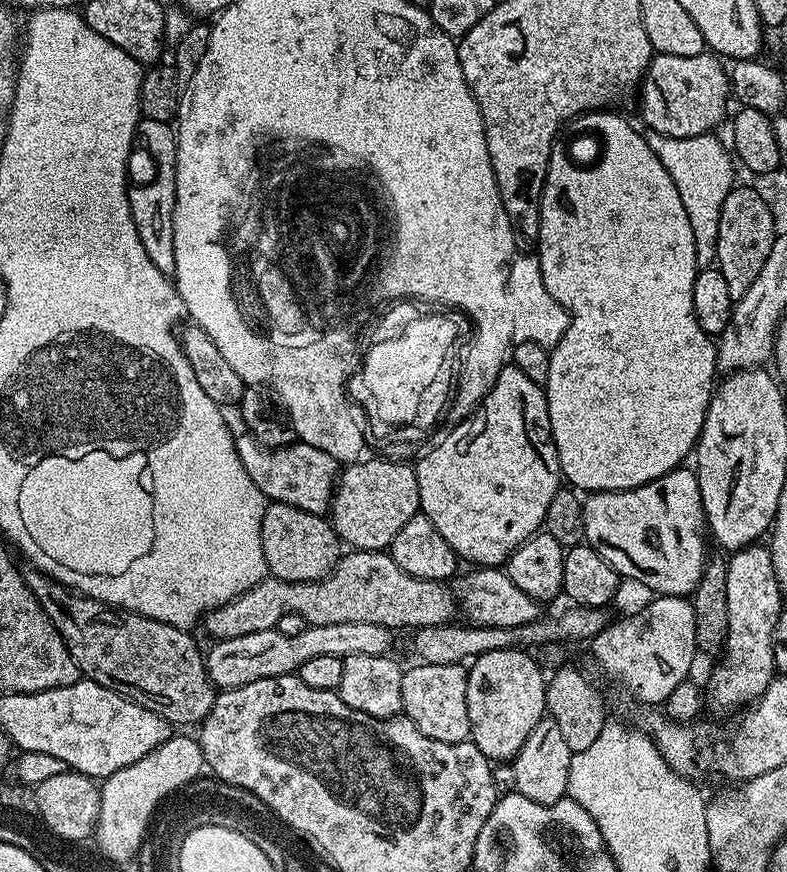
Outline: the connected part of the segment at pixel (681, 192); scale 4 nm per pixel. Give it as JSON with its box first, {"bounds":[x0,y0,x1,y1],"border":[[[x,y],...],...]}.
{"bounds":[646,132,737,269],"border":[[[648,132],[646,136],[650,150],[654,150],[654,154],[658,154],[658,162],[666,166],[666,174],[674,178],[674,186],[678,186],[678,198],[682,198],[682,206],[686,206],[686,218],[690,218],[690,230],[694,230],[697,269],[710,268],[716,263],[718,218],[722,218],[722,202],[726,202],[726,194],[730,194],[737,183],[736,172],[732,169],[734,160],[729,149],[725,141],[723,144],[714,137],[705,134],[694,138],[670,138],[657,132]]]}

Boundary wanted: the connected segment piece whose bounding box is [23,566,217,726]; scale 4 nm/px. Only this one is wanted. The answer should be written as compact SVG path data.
M25 567L23 574L26 586L42 606L46 618L54 622L54 630L58 630L62 642L66 642L66 650L70 650L74 662L87 679L93 680L98 686L106 686L106 690L114 690L135 704L146 706L146 710L154 710L154 714L158 714L173 726L196 726L207 718L216 701L217 689L208 676L205 653L202 648L200 652L191 631L175 628L154 618L139 616L136 612L119 612L100 600L84 596L64 584L59 584L39 568Z

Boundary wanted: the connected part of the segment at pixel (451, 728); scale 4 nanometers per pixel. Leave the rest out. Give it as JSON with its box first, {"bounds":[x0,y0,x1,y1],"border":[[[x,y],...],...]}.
{"bounds":[402,662,470,744],"border":[[[416,662],[412,669],[407,669],[402,678],[402,712],[412,719],[414,726],[422,730],[430,738],[438,742],[457,744],[470,736],[470,714],[466,710],[466,682],[468,681],[468,668],[463,663],[434,665]]]}

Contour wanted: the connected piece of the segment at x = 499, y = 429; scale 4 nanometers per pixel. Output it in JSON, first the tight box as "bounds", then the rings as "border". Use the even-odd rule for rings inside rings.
{"bounds":[415,366,562,566],"border":[[[505,366],[498,374],[498,382],[494,382],[490,394],[486,394],[486,398],[481,402],[480,407],[472,413],[471,417],[459,421],[455,425],[456,429],[449,436],[447,433],[443,439],[415,461],[420,512],[426,518],[430,518],[430,522],[434,522],[434,530],[438,530],[438,534],[442,534],[442,538],[446,538],[446,542],[450,542],[450,550],[454,550],[461,561],[469,560],[472,566],[503,565],[519,544],[524,544],[537,532],[541,531],[546,518],[546,509],[549,508],[556,491],[562,487],[560,463],[558,462],[558,454],[552,441],[552,431],[549,430],[549,426],[548,397],[544,395],[543,387],[532,382],[522,370],[515,366]]]}

